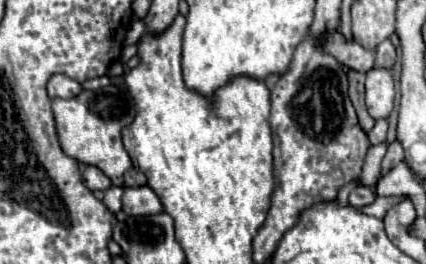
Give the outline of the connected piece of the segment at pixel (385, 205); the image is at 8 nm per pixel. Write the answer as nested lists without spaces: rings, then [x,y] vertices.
[[[378,196],[378,198],[374,200],[374,204],[364,206],[364,208],[362,208],[362,212],[366,212],[368,216],[384,218],[384,216],[386,216],[386,212],[388,212],[394,204],[398,204],[398,202],[406,200],[406,198],[408,198],[408,196],[390,196],[390,198],[382,198],[382,196]]]

